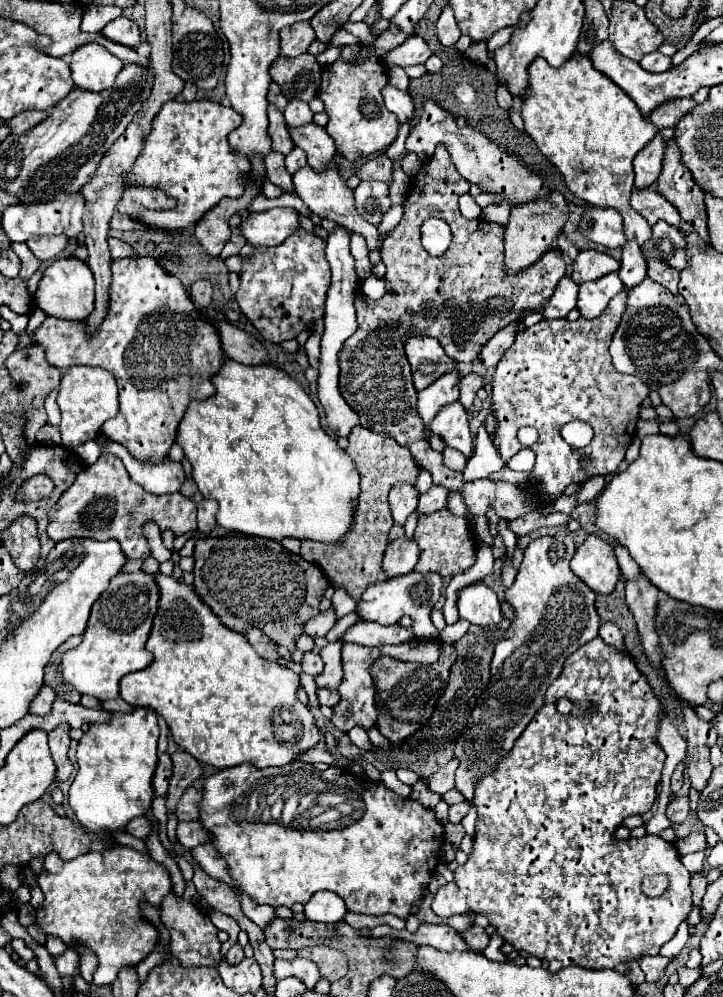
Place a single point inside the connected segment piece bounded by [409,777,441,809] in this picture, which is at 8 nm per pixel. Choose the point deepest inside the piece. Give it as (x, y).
(421, 792)

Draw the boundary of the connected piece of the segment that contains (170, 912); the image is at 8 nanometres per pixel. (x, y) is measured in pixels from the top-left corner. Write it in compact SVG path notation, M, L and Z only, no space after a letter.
M171 889L161 903L161 919L171 933L171 953L173 957L179 959L183 967L199 967L199 965L218 967L223 957L220 954L221 943L217 941L217 927L191 901L177 897L175 891Z

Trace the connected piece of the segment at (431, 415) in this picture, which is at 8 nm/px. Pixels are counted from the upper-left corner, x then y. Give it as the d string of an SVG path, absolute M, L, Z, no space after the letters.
M447 373L443 377L439 377L435 383L431 383L429 387L425 387L423 391L419 391L417 395L417 415L421 417L425 429L425 437L431 437L431 429L429 423L435 419L435 415L439 413L441 407L457 401L457 381L459 381L459 373Z

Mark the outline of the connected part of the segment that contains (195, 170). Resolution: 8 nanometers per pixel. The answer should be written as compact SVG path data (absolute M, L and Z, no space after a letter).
M167 101L151 123L151 131L143 137L143 149L129 173L123 175L127 187L159 189L175 199L173 209L141 209L133 219L157 231L181 231L195 225L207 211L211 211L223 197L241 197L243 189L237 185L237 173L249 169L245 161L237 161L229 153L227 133L237 127L241 115L221 103L213 101Z

